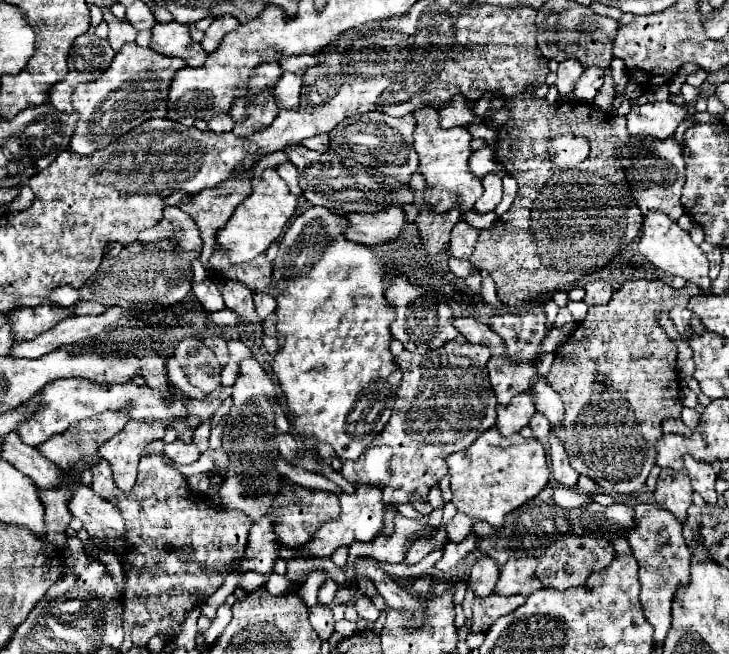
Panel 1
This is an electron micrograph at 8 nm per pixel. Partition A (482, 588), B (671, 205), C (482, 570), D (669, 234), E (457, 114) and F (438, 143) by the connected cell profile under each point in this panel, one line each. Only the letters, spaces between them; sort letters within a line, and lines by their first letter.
A C
B
D
E
F

